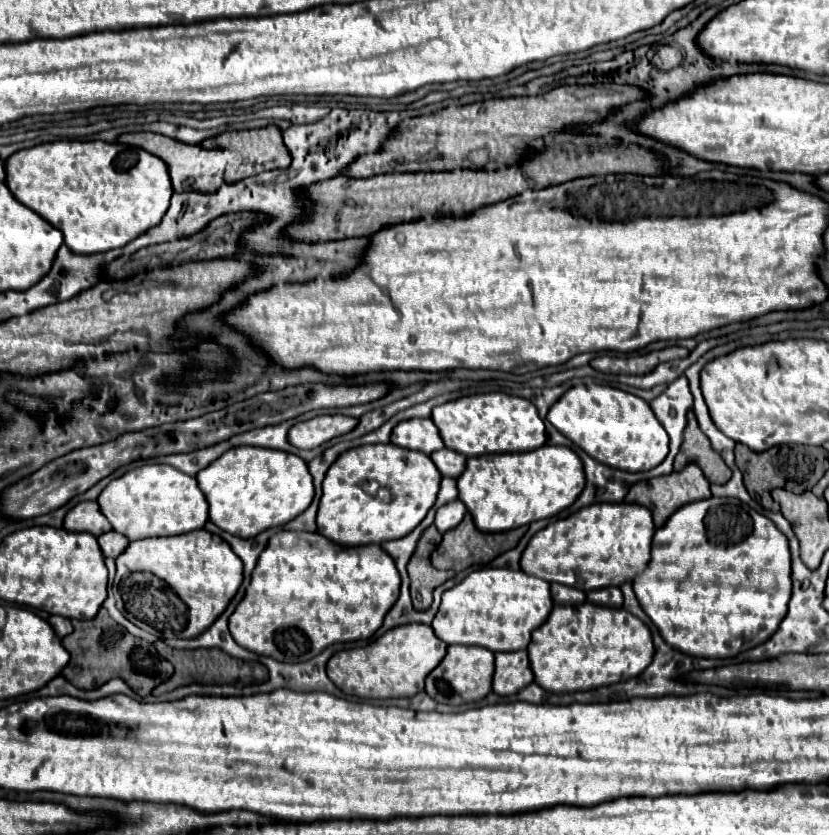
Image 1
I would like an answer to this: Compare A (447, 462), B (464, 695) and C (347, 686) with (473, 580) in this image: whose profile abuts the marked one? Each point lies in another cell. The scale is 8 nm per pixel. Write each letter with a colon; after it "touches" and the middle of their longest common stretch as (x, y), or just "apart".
A: apart
B: touches (472, 645)
C: touches (437, 636)

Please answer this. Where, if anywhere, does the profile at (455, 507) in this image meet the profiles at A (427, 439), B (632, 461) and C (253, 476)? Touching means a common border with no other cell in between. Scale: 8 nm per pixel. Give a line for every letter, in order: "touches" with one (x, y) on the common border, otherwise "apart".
A: apart
B: apart
C: apart

